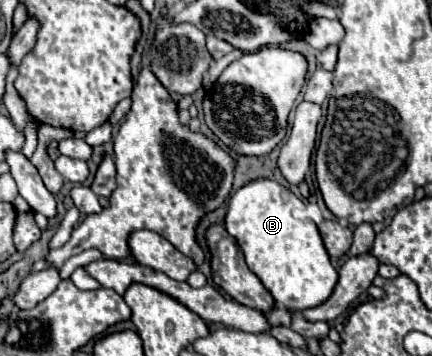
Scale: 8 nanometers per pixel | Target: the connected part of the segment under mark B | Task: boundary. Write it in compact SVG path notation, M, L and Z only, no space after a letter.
M258 179L238 189L230 199L226 213L226 231L236 239L250 271L262 281L278 305L284 305L290 311L304 311L318 307L332 295L338 283L338 271L330 263L330 255L322 243L318 227L312 219L306 217L306 205L280 183L272 179Z

